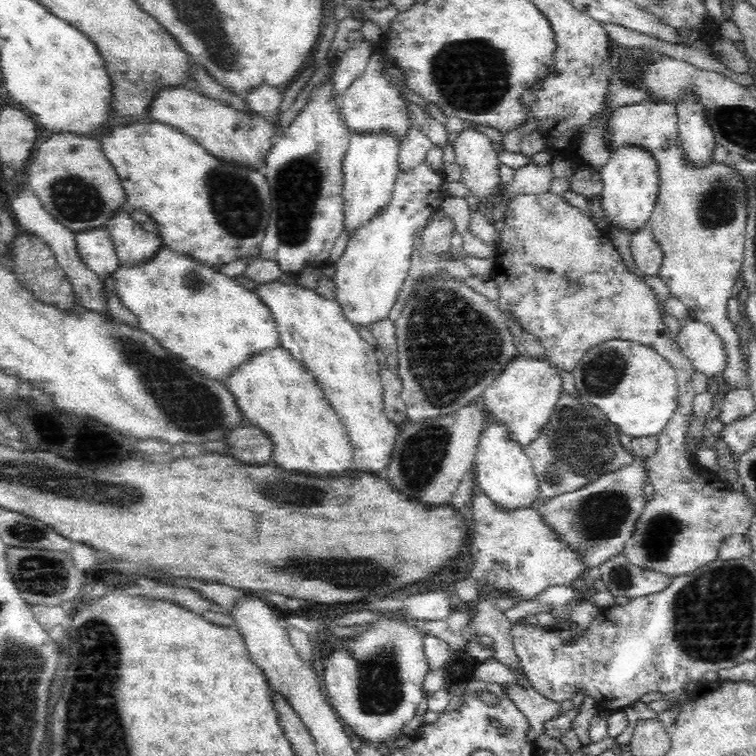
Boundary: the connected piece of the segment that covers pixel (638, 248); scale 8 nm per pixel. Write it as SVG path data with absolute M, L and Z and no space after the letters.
M649 223L631 236L632 258L642 271L648 276L658 275L662 266L664 251L652 234Z

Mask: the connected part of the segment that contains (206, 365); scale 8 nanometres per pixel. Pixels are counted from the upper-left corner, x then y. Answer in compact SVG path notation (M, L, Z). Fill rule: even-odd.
M164 244L148 260L137 263L120 263L111 276L113 276L114 282L116 282L114 284L116 295L120 298L122 304L138 317L139 327L156 338L156 341L160 342L164 349L178 355L181 361L184 361L189 367L196 369L200 376L204 375L208 379L220 379L220 381L227 382L228 375L237 366L240 366L240 363L248 360L255 352L277 347L281 344L273 314L256 293L252 293L250 290L244 288L244 286L238 284L235 277L229 277L220 273L218 267L192 260L186 255L170 250L170 247Z

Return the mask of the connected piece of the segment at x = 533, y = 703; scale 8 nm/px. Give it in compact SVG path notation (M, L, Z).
M516 683L503 685L506 696L520 709L531 723L529 738L537 740L544 733L544 722L560 714L560 702L542 696L534 688L522 688Z

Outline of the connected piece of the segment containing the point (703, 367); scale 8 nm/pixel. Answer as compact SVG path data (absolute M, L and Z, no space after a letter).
M689 319L681 326L677 342L695 370L707 377L725 369L727 354L722 339L706 323Z

